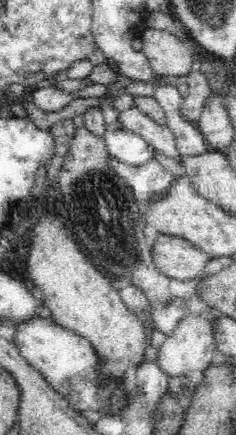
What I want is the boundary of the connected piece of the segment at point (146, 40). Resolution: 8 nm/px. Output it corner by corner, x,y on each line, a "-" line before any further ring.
144,27
139,33
143,42
142,53
147,56
147,60
156,76
187,76
190,74
190,67
194,62
194,55
184,46
184,41
180,40
168,30
153,30

